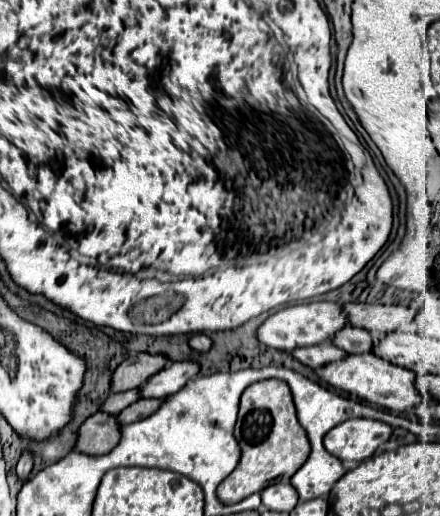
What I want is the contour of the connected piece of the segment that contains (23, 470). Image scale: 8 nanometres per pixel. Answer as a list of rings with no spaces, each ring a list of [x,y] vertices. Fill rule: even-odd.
[[[23,450],[21,452],[21,458],[17,462],[17,476],[21,480],[25,480],[29,476],[31,468],[33,468],[33,454],[31,454],[31,450]]]

